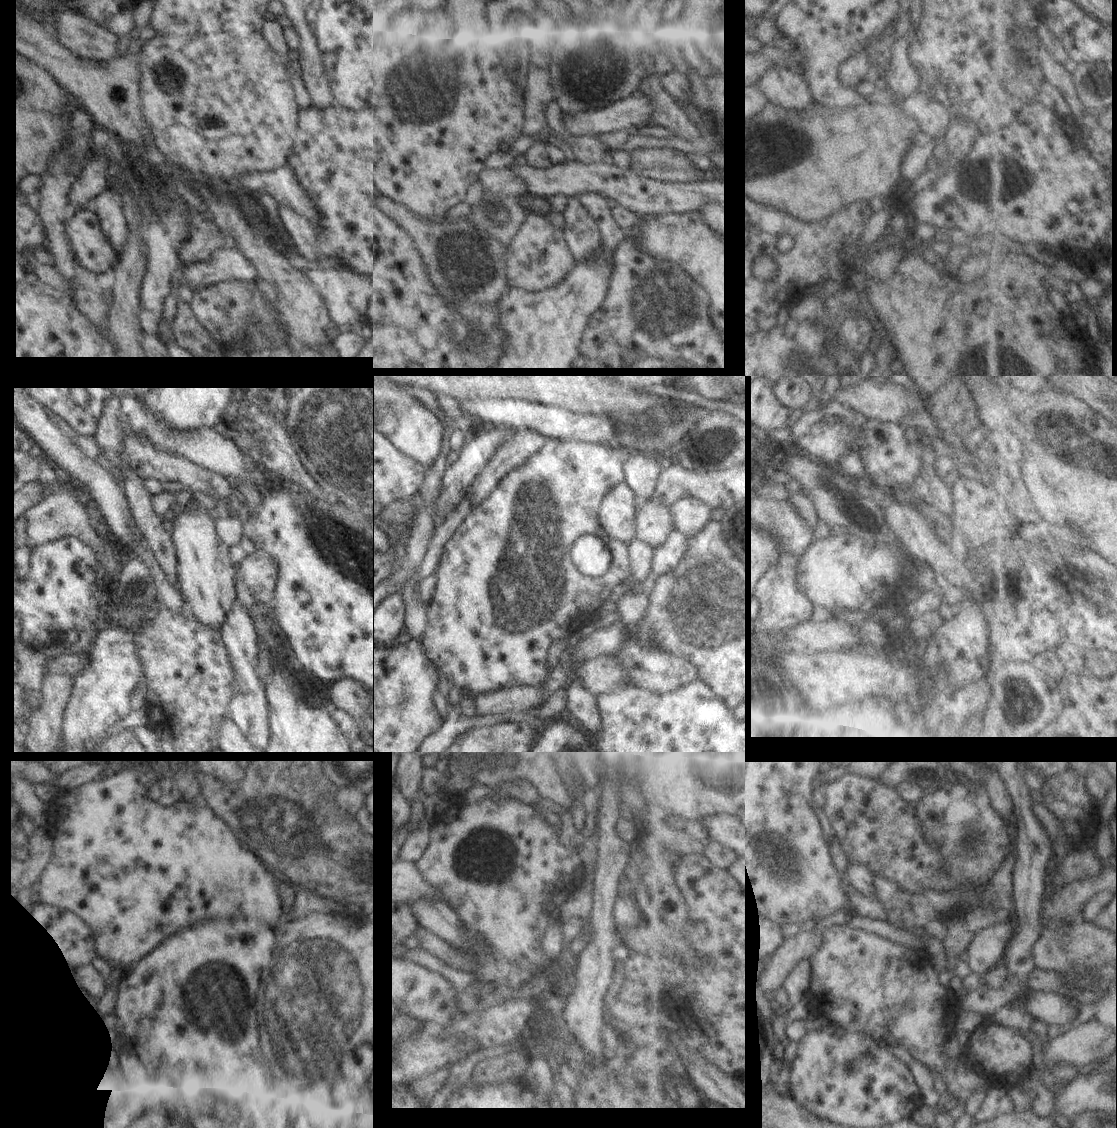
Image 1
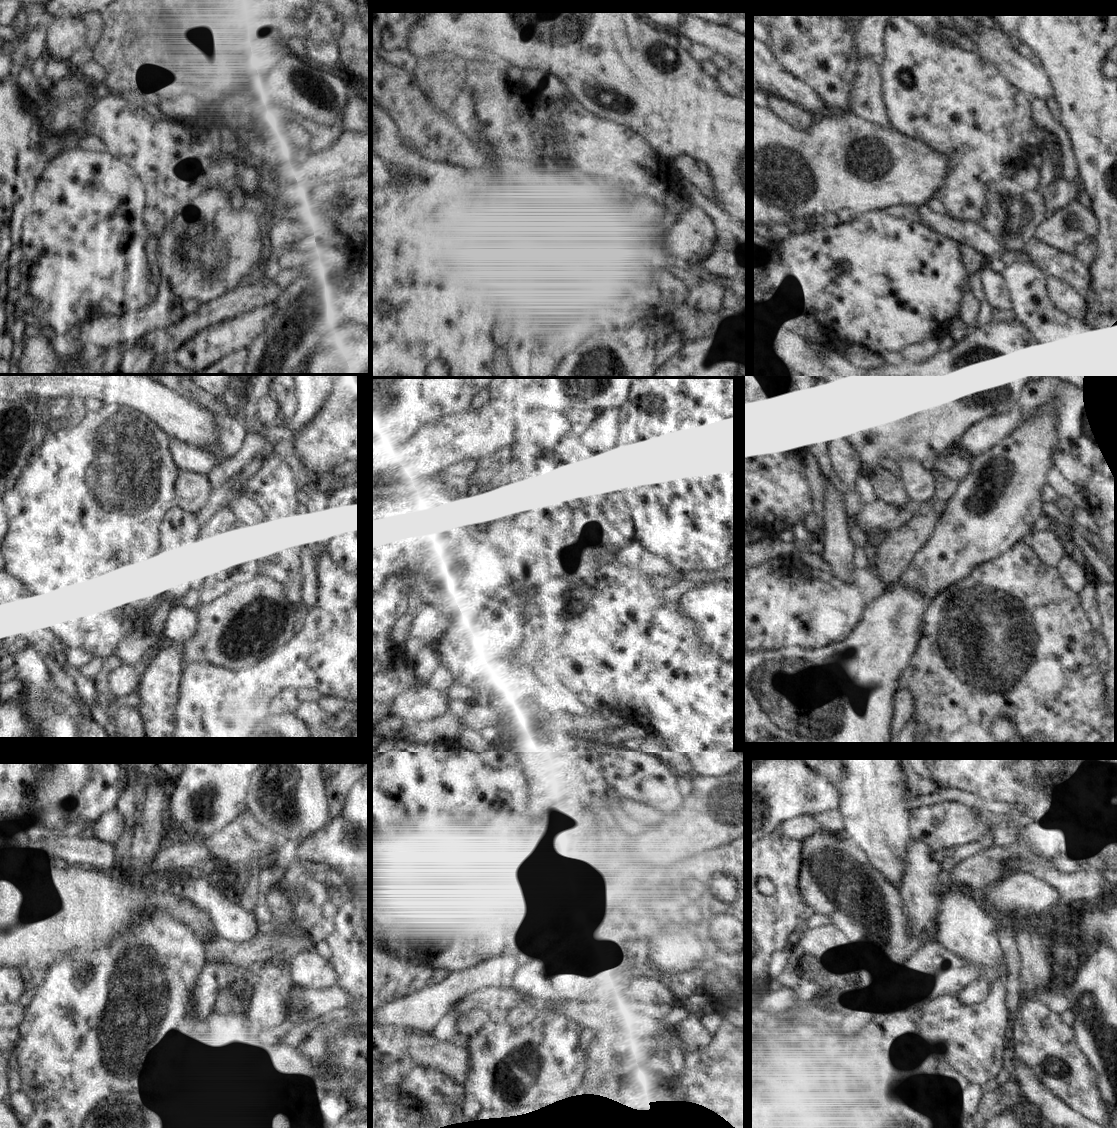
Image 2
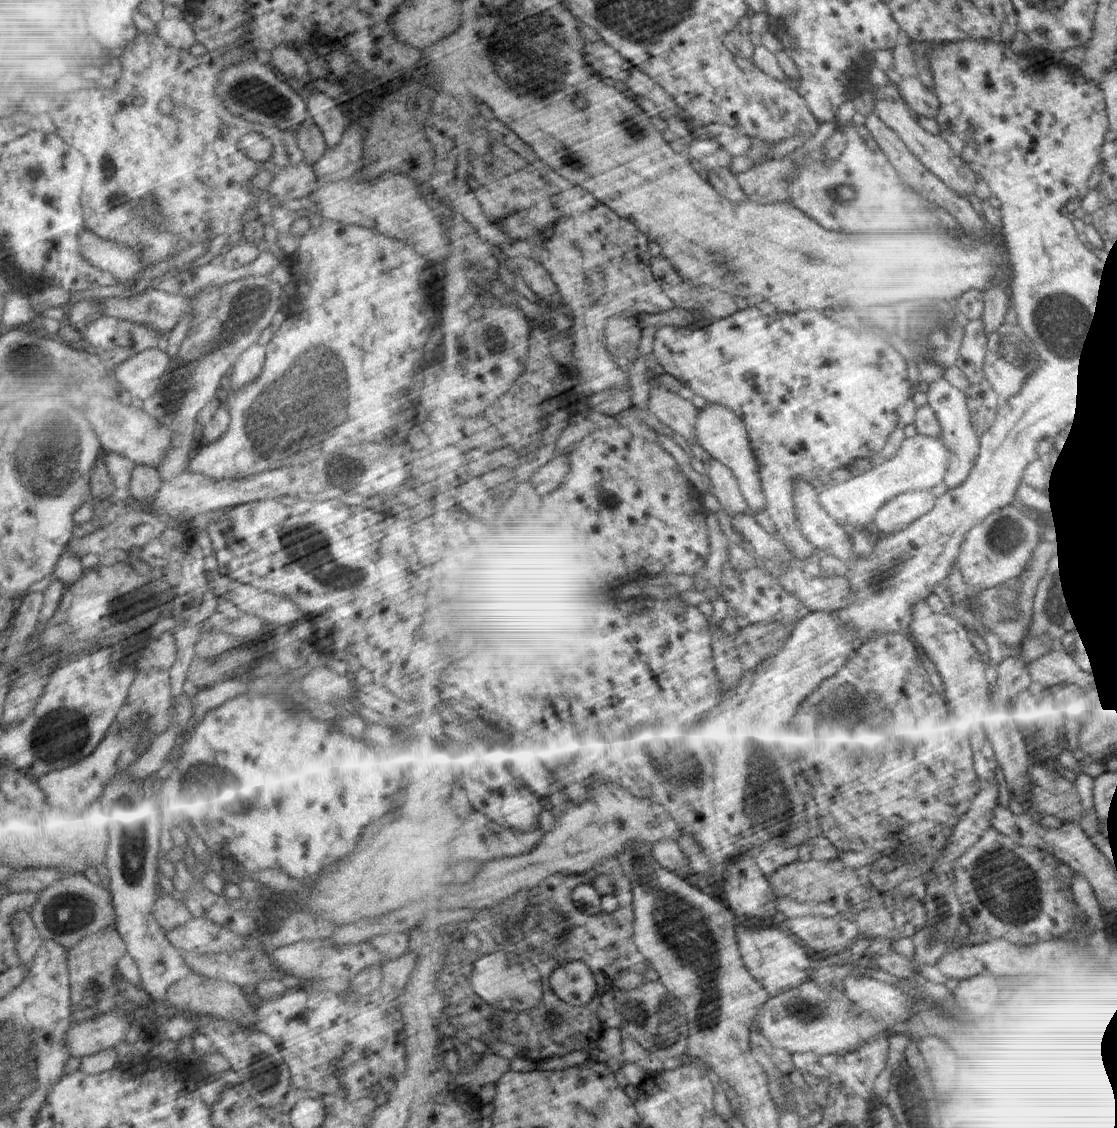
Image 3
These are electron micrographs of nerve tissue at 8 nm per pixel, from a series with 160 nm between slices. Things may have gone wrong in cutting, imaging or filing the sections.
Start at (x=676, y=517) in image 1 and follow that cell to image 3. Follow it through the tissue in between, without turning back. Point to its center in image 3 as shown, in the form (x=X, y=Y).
(x=170, y=913)

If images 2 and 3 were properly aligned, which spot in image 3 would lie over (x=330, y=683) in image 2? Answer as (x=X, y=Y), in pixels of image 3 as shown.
(x=205, y=667)

